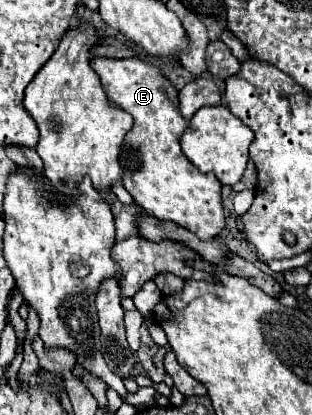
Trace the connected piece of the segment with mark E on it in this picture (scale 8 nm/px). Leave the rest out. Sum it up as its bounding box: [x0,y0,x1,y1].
[91,58,225,240]

